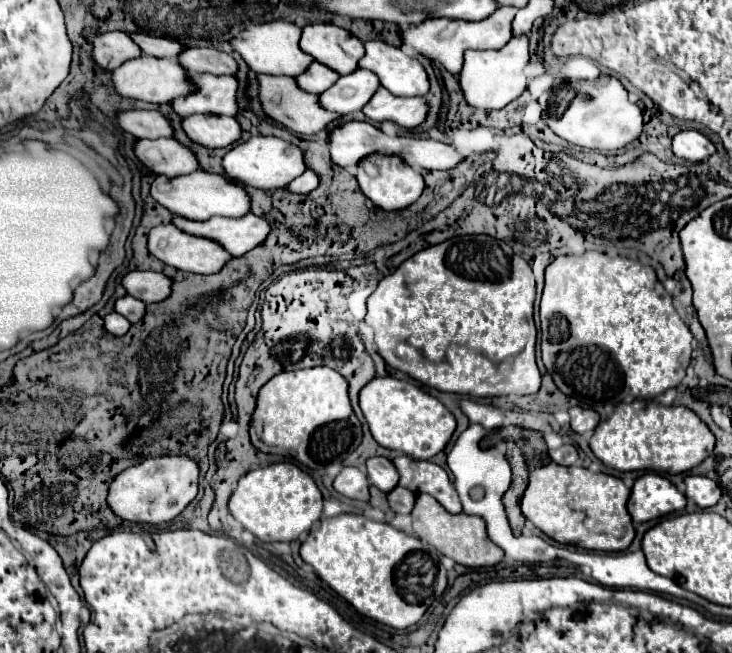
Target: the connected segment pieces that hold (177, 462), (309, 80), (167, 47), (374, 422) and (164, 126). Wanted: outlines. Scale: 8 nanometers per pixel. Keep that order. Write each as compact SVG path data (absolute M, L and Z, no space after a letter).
M154 457L118 473L108 487L106 503L122 519L134 523L168 523L198 493L198 465L190 457Z
M314 61L314 65L310 65L306 69L306 73L298 75L296 81L298 81L298 87L306 93L316 93L320 95L322 91L330 89L334 85L334 81L338 79L338 73L330 71L330 67Z
M130 33L130 39L142 49L144 55L150 57L166 57L166 59L174 59L184 47L168 37L154 37L148 33Z
M374 377L362 387L358 399L376 443L414 459L430 459L440 453L456 429L454 415L438 399L396 377Z
M142 109L116 111L116 125L138 139L140 137L146 137L146 139L172 137L172 127L168 119L158 111L142 111Z

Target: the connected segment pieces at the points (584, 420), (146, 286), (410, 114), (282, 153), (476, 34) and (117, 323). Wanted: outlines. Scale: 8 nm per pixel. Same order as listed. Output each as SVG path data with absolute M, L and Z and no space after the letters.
M572 407L570 409L570 423L572 429L580 435L592 435L592 431L600 423L600 415L594 409L584 409L584 407Z
M128 271L122 285L128 295L144 303L160 303L170 295L170 279L154 271Z
M378 89L362 107L362 113L370 121L394 121L400 127L412 129L426 119L428 105L422 97L394 97L386 89Z
M252 137L246 143L238 143L222 157L222 167L224 175L230 181L256 189L286 187L288 181L306 171L306 165L302 161L302 151L296 145L290 145L278 137Z
M500 7L478 23L460 21L460 19L426 19L420 25L412 25L400 31L400 37L406 47L410 47L412 51L424 55L434 63L440 63L448 73L458 77L462 71L462 53L466 49L500 49L512 39L510 21L514 19L514 15L516 15L516 9Z
M112 311L104 317L104 329L112 335L124 335L130 329L130 321L126 317L118 315L116 311Z

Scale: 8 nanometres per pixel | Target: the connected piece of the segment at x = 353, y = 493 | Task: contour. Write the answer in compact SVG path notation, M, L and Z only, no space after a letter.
M344 467L340 475L334 479L334 489L340 495L350 497L350 499L358 499L358 501L370 499L368 477L358 467Z

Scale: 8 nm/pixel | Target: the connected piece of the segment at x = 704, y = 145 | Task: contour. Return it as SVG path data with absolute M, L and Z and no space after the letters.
M680 131L672 141L672 151L676 157L698 163L708 159L716 147L698 131Z

